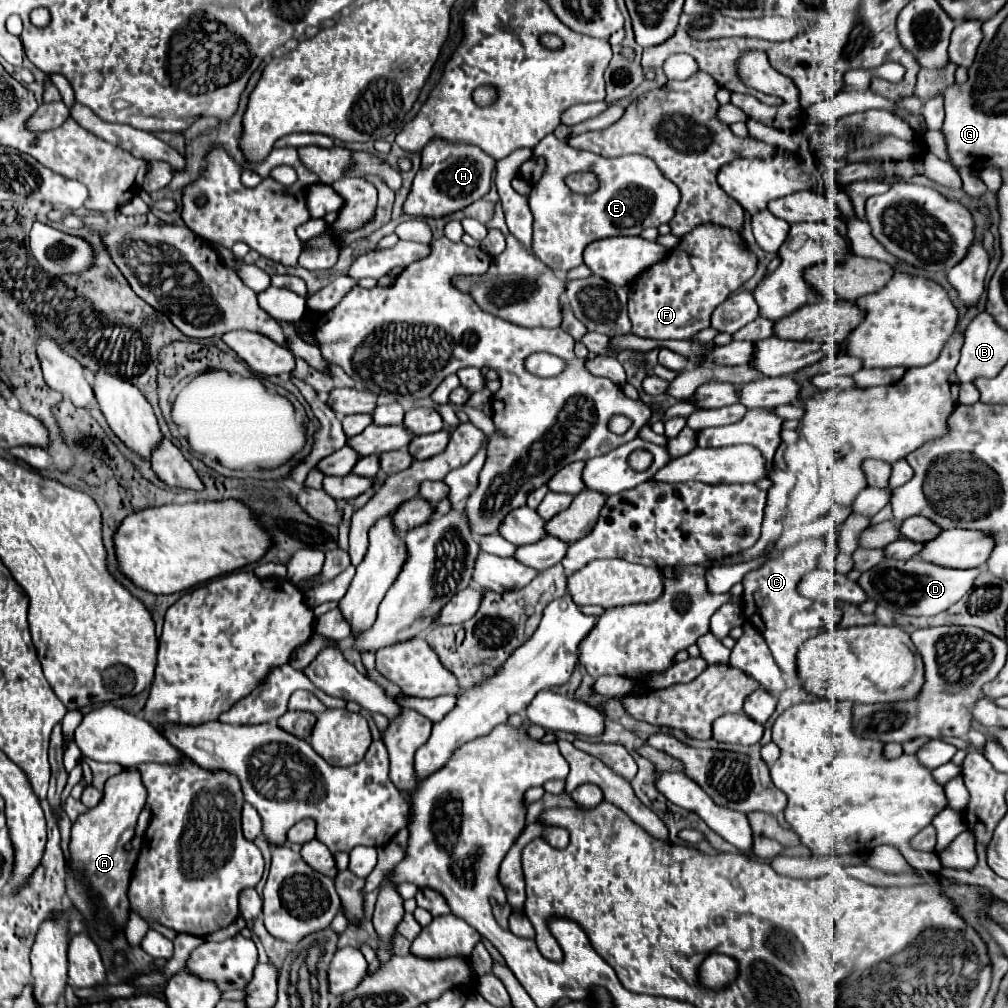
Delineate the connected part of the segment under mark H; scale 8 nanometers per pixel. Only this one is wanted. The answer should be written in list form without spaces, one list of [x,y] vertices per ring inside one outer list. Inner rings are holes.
[[[433,138],[421,152],[421,168],[413,180],[411,192],[403,204],[403,214],[413,218],[443,218],[481,200],[491,190],[495,160],[477,146],[463,146]]]

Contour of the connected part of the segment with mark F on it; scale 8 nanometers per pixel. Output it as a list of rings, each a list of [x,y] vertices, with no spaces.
[[[697,226],[669,256],[643,272],[629,288],[633,334],[653,340],[687,340],[711,326],[713,310],[755,274],[757,258],[741,246],[737,232],[721,226]]]

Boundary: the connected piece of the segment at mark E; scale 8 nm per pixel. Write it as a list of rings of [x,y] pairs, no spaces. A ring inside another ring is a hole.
[[[547,134],[537,146],[535,146],[535,156],[545,156],[547,160],[547,170],[543,178],[533,186],[529,194],[528,202],[533,212],[533,254],[545,262],[549,268],[555,270],[571,270],[583,264],[583,250],[587,244],[609,238],[609,236],[639,236],[645,228],[665,224],[673,218],[675,208],[679,204],[679,190],[677,186],[663,178],[655,162],[647,156],[639,154],[629,154],[629,156],[617,156],[617,158],[603,158],[593,152],[585,150],[573,150],[565,142],[561,142],[555,134]],[[571,172],[591,172],[597,176],[597,190],[593,194],[575,194],[567,188],[563,178]]]

